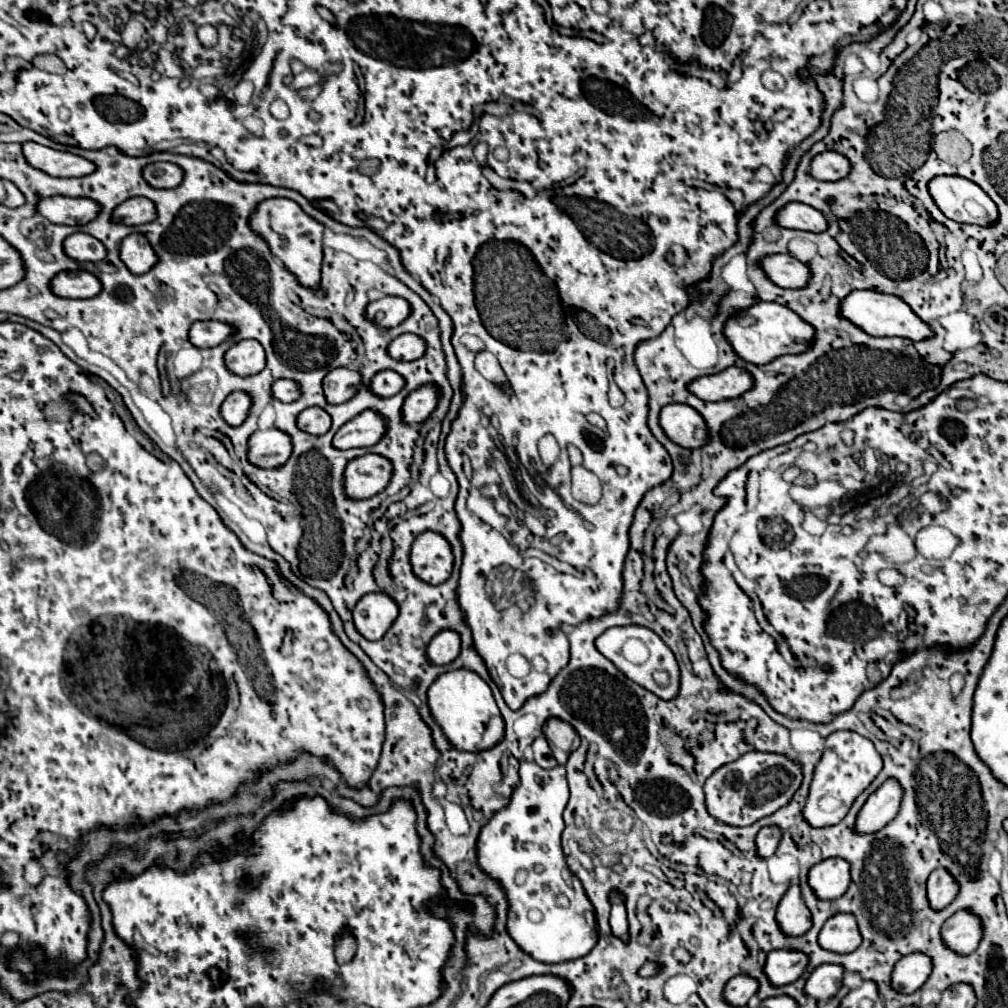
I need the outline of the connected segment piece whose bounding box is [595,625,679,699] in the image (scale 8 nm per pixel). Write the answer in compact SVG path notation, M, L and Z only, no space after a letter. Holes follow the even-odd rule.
M629 625L629 627L617 627L617 629L607 629L605 633L601 633L595 639L595 647L623 673L627 675L631 681L635 681L637 685L645 687L647 691L655 693L661 699L673 699L679 691L679 667L677 661L671 653L671 649L661 641L659 635L655 635L651 629L647 627L639 627L639 625ZM627 629L627 635L625 635ZM655 671L665 671L669 675L669 685L661 687L655 683L653 673Z

